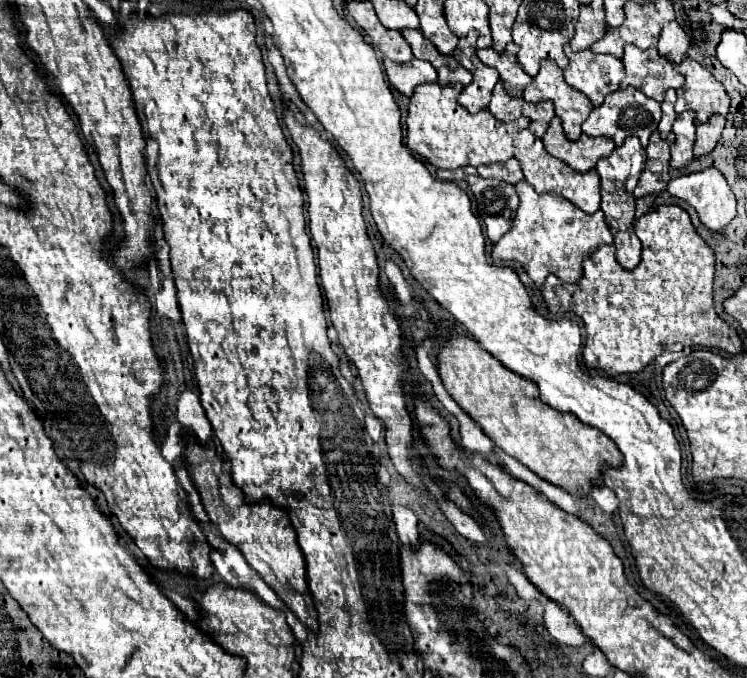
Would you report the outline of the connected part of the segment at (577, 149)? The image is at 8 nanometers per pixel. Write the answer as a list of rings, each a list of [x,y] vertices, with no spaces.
[[[558,116],[552,118],[550,128],[542,136],[542,142],[552,156],[564,160],[578,172],[588,172],[602,156],[608,156],[614,148],[610,138],[592,138],[582,134],[578,140],[568,140]]]

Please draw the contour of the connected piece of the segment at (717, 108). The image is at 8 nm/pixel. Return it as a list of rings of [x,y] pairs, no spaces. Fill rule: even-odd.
[[[684,58],[680,64],[674,64],[674,68],[686,78],[684,86],[676,90],[678,114],[686,110],[694,110],[698,124],[708,120],[712,114],[720,114],[720,116],[728,114],[730,98],[724,86],[704,66],[694,62],[692,58]]]

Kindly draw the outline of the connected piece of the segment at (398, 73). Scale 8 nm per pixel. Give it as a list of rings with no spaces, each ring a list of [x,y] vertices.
[[[412,58],[410,62],[404,62],[404,64],[384,60],[384,70],[386,70],[390,84],[404,96],[412,96],[414,88],[420,84],[438,82],[438,74],[434,66],[418,58]]]

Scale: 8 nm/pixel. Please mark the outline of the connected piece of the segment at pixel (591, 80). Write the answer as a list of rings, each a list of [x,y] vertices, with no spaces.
[[[568,44],[564,46],[566,56],[570,58],[564,78],[572,88],[578,88],[590,98],[594,106],[604,102],[604,96],[618,90],[624,80],[622,60],[610,54],[594,54],[592,50],[574,52]]]

